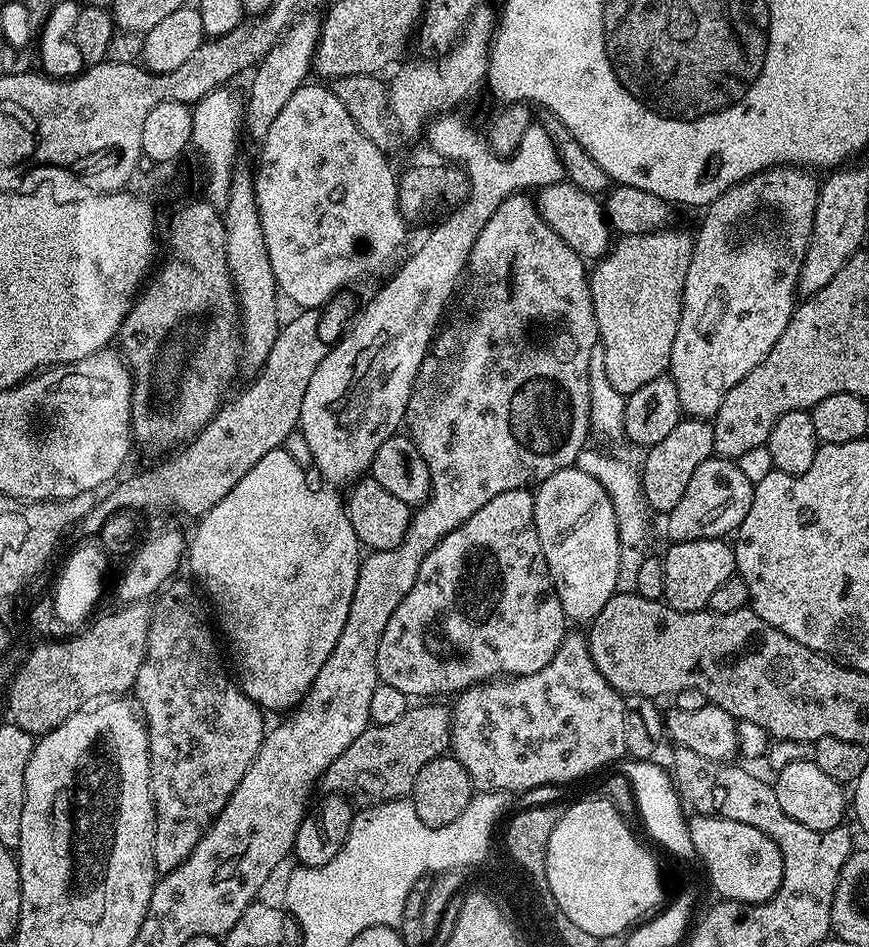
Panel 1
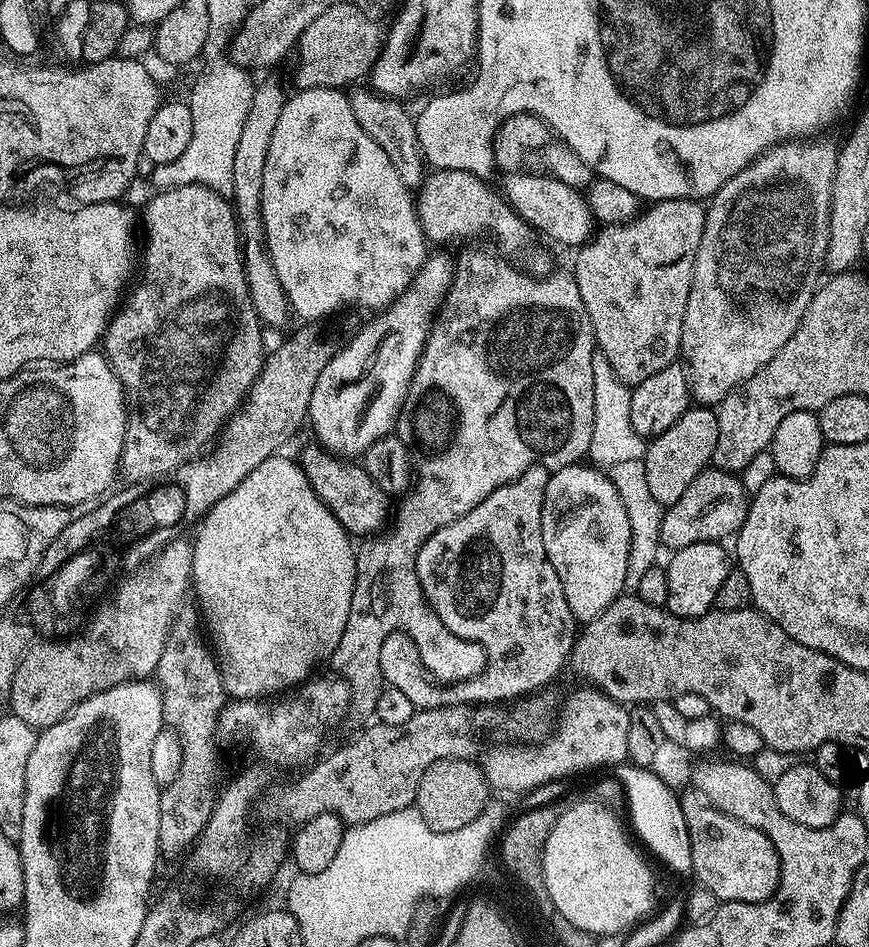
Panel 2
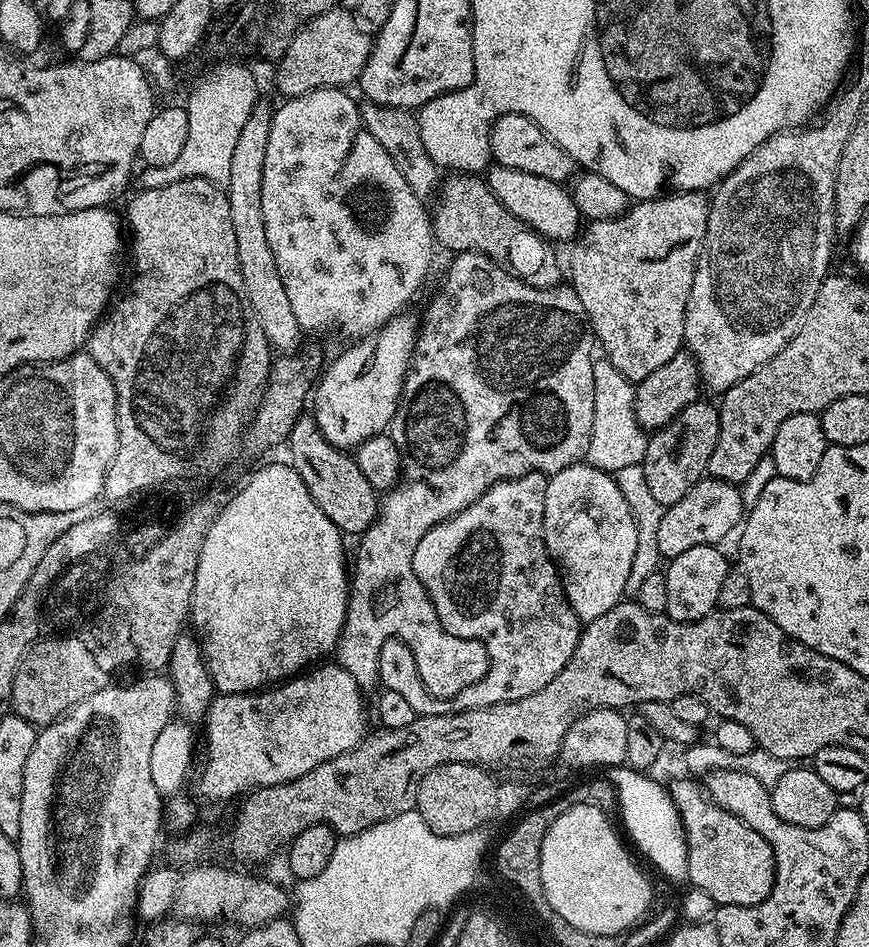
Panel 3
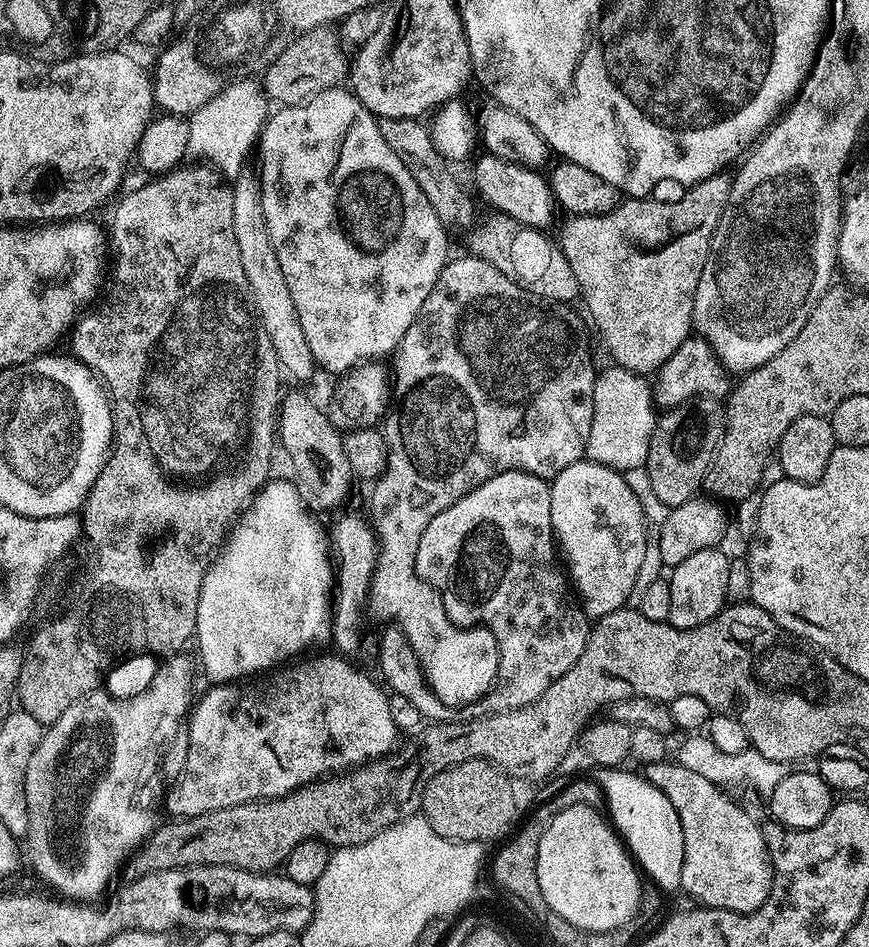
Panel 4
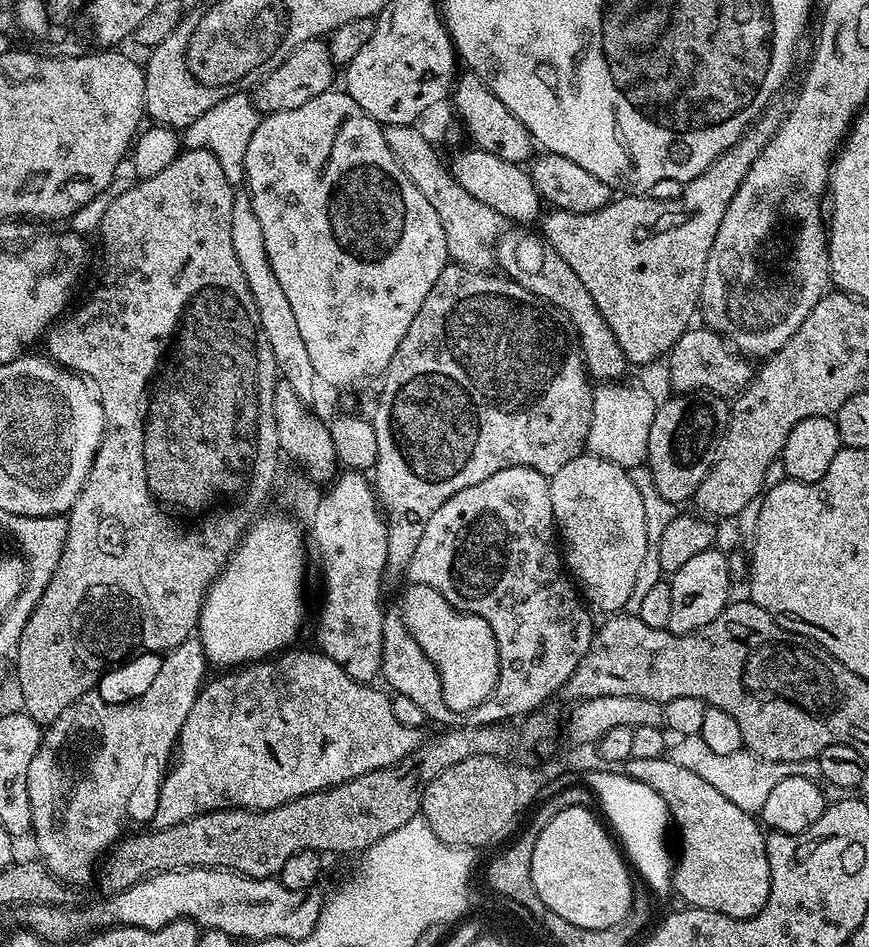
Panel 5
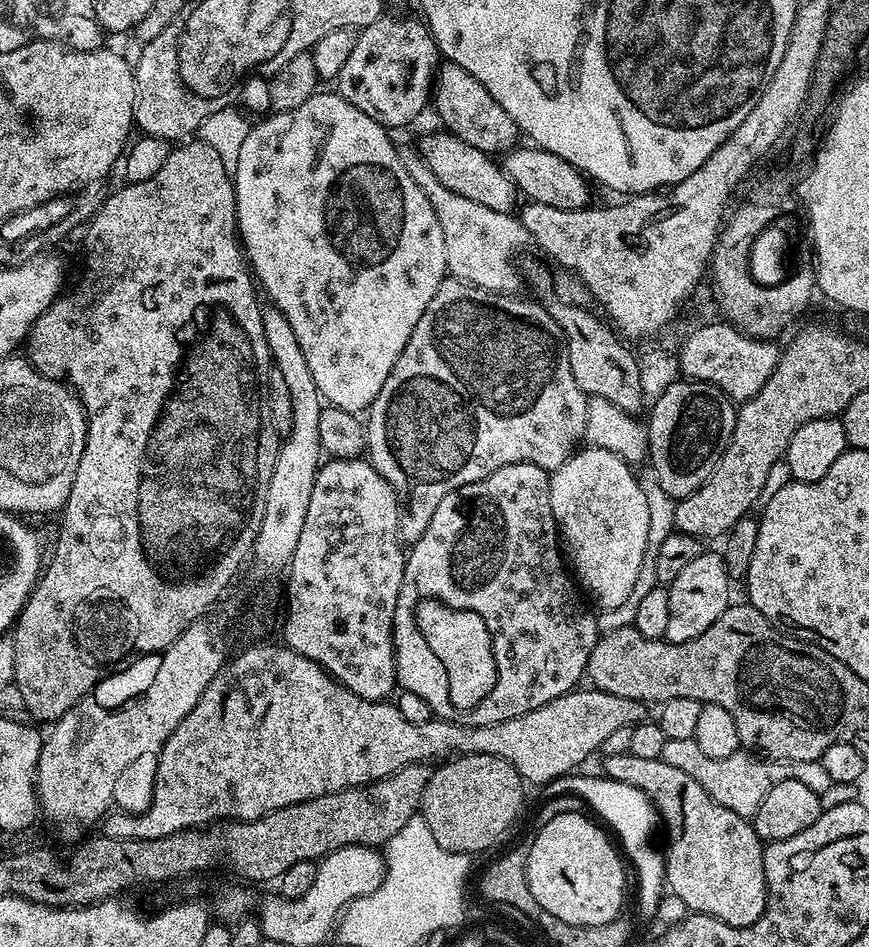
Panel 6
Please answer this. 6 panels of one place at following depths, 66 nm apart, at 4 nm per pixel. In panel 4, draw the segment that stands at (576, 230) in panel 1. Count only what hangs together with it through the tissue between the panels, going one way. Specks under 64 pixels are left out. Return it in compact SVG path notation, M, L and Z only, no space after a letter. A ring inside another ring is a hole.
M484 154L481 157L476 164L476 169L472 172L472 180L476 183L481 198L489 204L489 209L514 218L531 228L548 230L556 212L558 213L551 183L547 179L542 180L541 173L535 168L523 168L520 164L506 162L497 156Z

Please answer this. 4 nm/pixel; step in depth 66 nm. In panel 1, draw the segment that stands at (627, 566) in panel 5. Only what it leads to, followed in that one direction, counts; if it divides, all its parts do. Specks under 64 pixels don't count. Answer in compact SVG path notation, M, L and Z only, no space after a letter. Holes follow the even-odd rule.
M571 466L559 469L556 473L550 474L544 480L539 481L538 487L534 492L534 526L538 530L538 542L542 542L542 554L546 558L546 566L550 570L550 578L556 587L558 598L562 602L562 610L565 617L569 621L577 620L578 623L587 625L602 610L602 606L606 606L606 602L610 602L610 598L616 595L616 583L618 582L618 522L614 514L614 506L610 502L610 494L606 494L606 490L602 490L602 486L593 478L589 472L585 472L583 467Z

